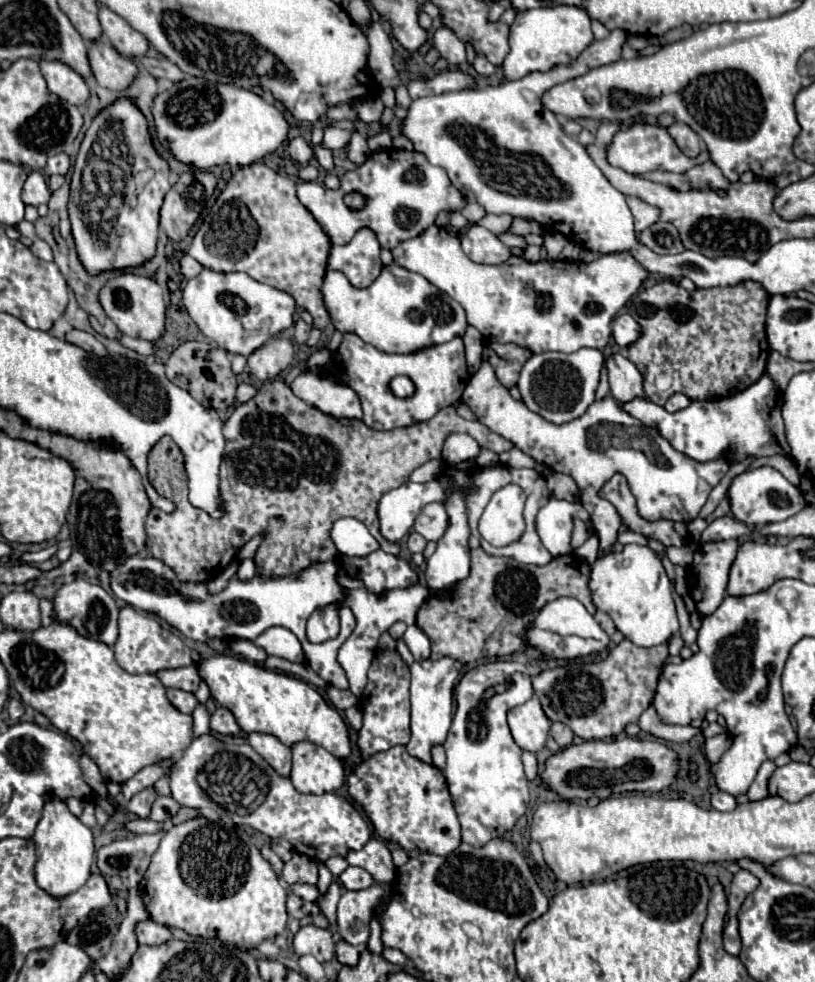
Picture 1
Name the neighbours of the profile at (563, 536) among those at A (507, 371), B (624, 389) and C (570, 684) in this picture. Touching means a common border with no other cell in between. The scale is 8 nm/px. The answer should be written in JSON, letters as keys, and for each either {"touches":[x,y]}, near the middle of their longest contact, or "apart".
{"A":"apart","B":"apart","C":"apart"}

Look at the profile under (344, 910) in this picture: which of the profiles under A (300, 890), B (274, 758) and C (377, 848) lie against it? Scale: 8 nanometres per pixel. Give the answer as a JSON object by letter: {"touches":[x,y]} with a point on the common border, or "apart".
{"A":"apart","B":"apart","C":{"touches":[385,882]}}

